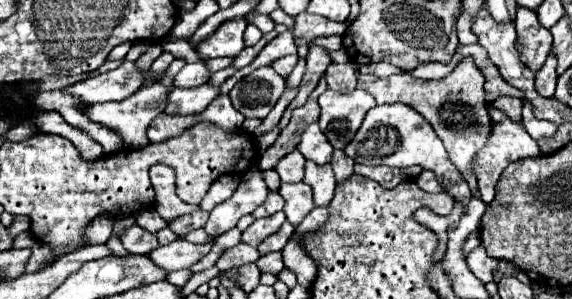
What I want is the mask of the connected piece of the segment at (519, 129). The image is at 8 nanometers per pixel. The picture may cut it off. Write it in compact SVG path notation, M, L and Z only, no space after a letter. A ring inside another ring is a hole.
M489 106L489 112L491 112L491 120L493 120L493 132L491 132L491 138L487 142L487 146L483 148L483 152L479 152L475 156L475 166L473 166L473 172L477 176L477 182L479 182L479 192L481 192L481 198L485 202L491 202L493 200L493 188L501 176L501 172L511 164L511 162L517 162L517 160L523 160L523 158L537 158L541 156L541 148L537 144L537 140L533 140L523 122L521 120L511 120L505 112Z

